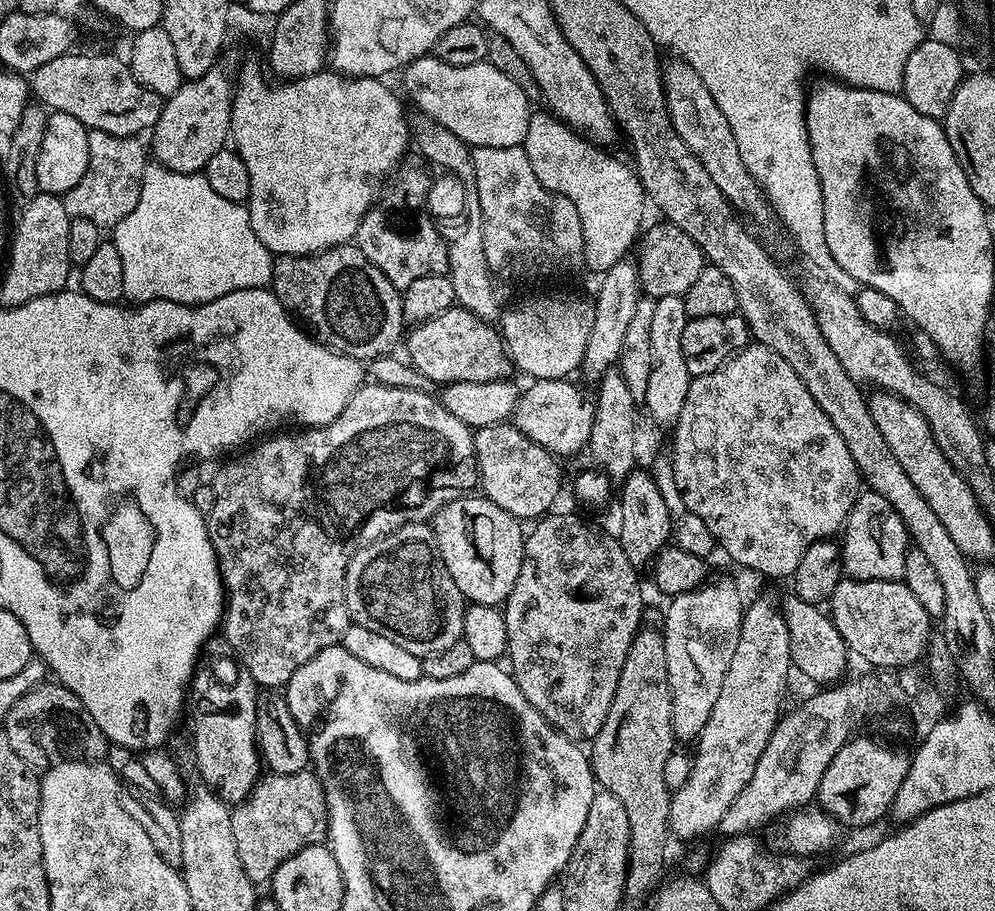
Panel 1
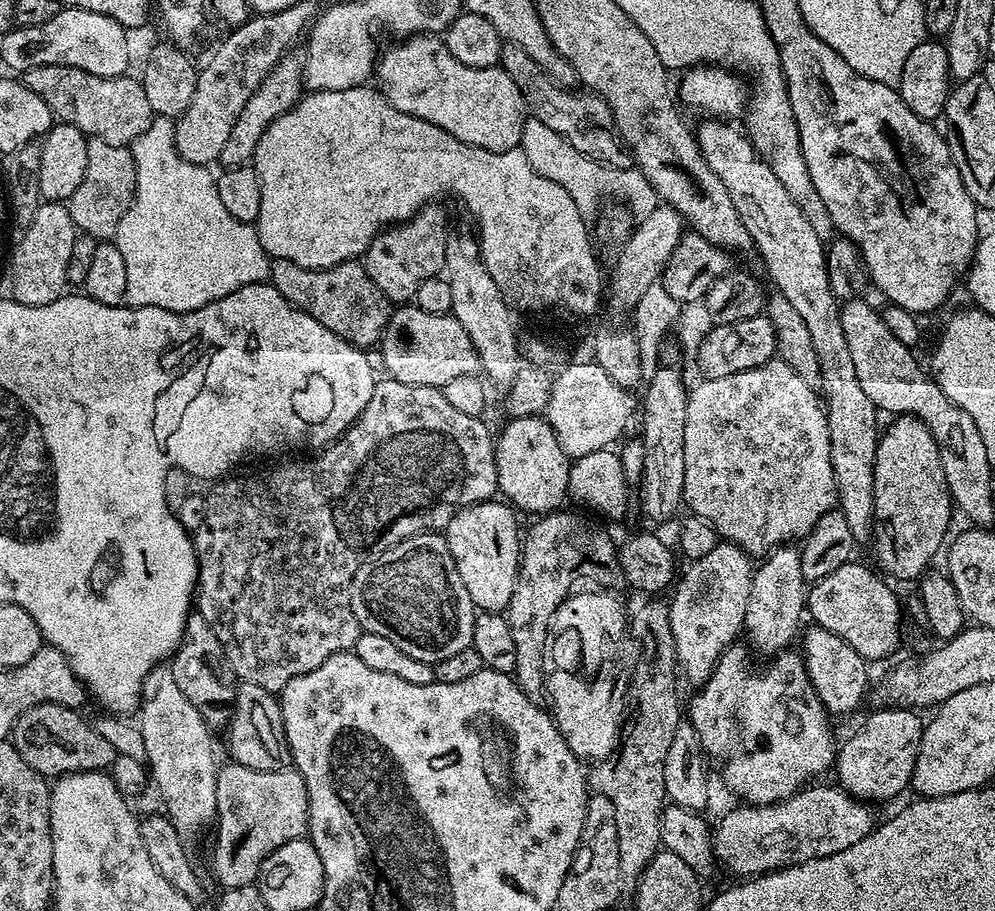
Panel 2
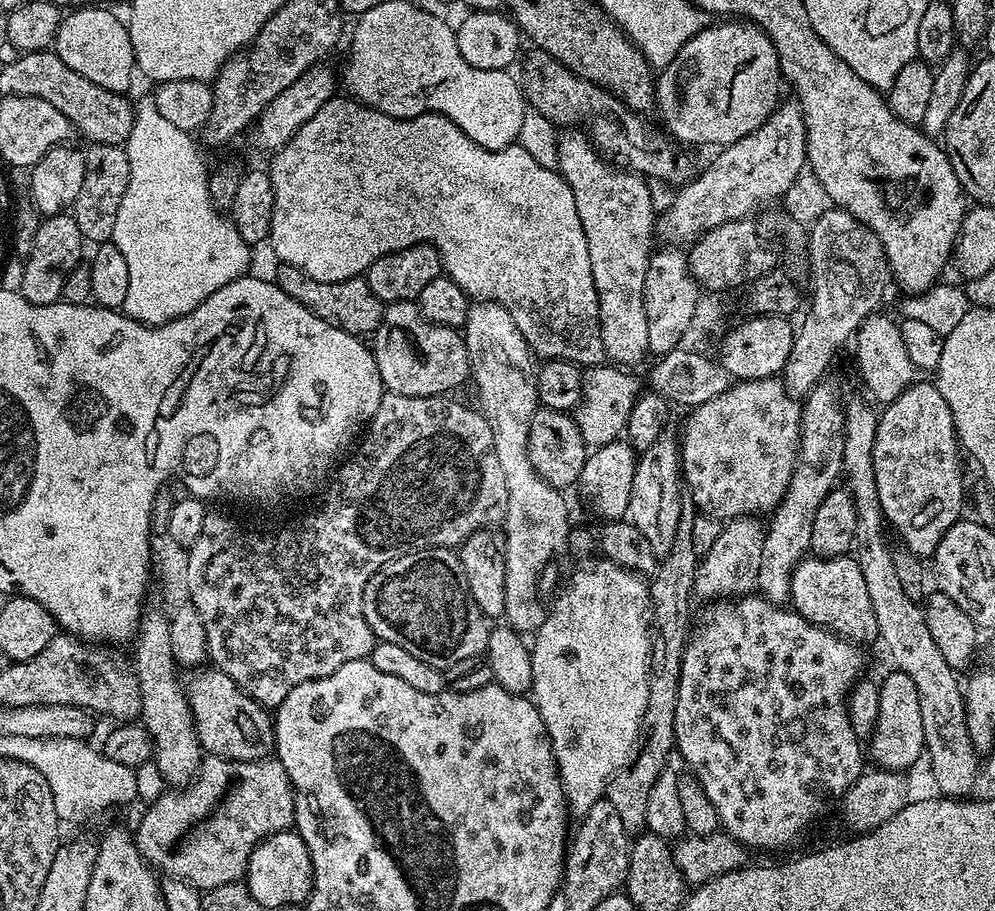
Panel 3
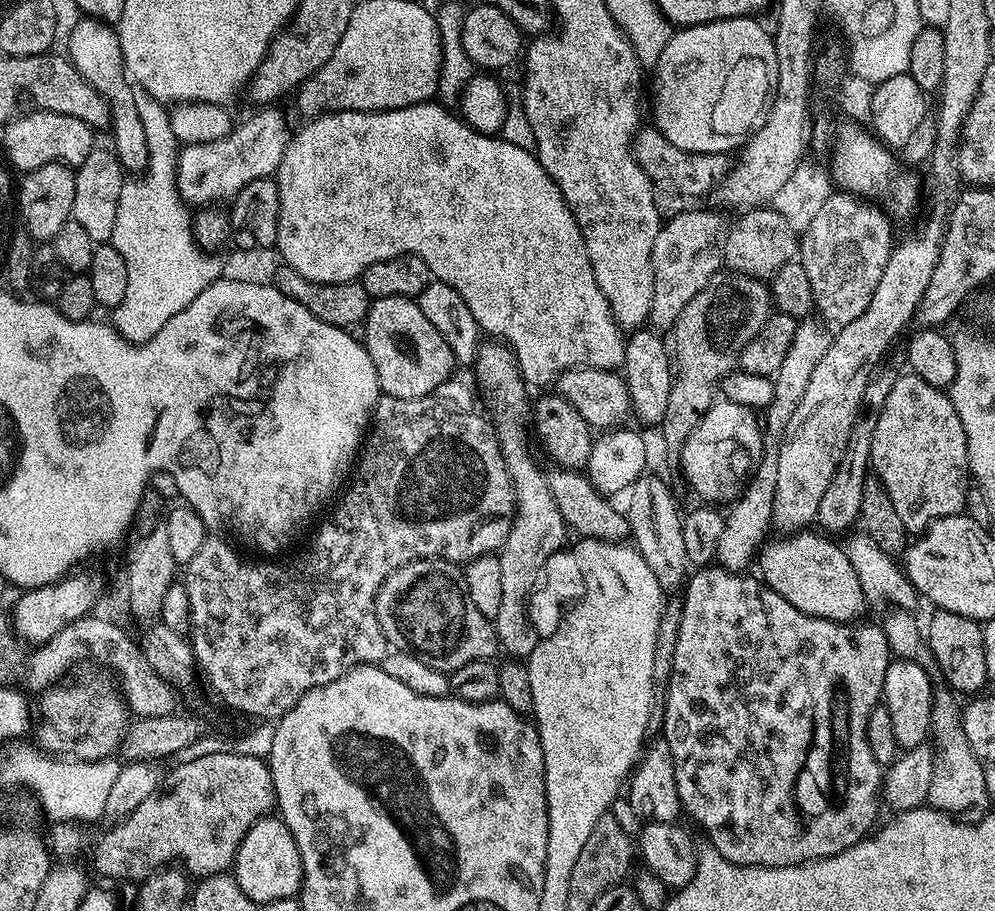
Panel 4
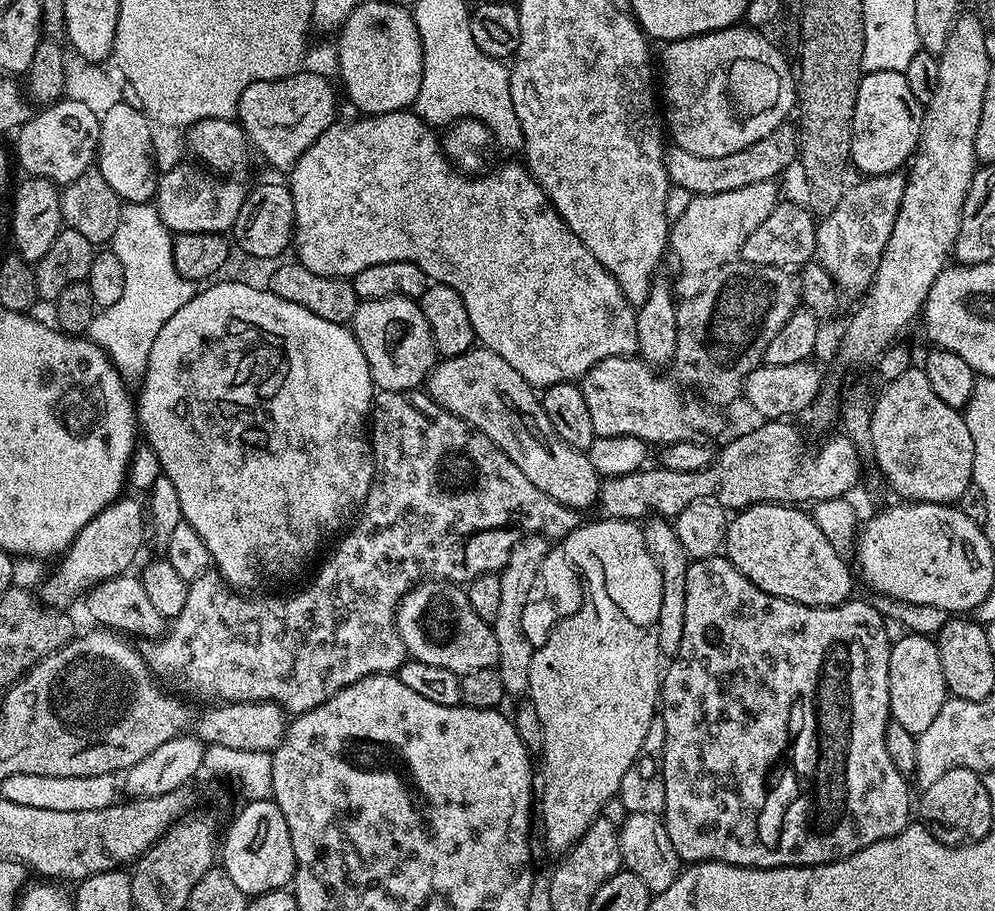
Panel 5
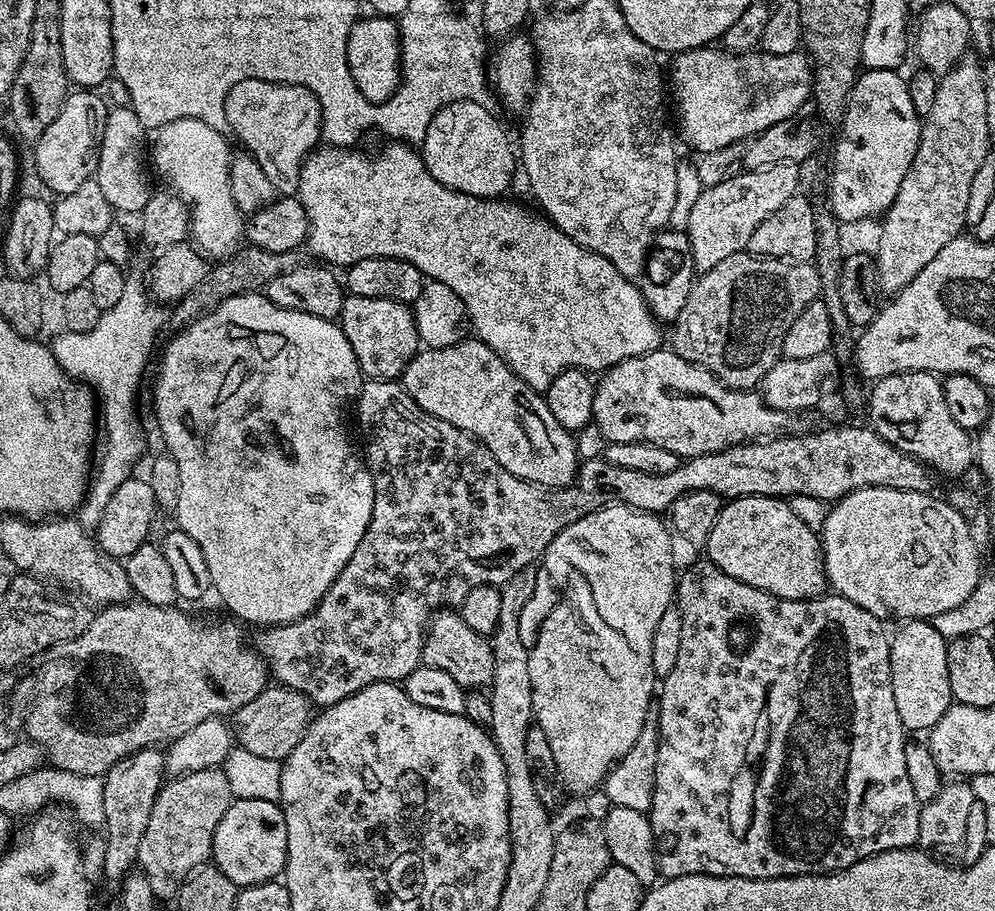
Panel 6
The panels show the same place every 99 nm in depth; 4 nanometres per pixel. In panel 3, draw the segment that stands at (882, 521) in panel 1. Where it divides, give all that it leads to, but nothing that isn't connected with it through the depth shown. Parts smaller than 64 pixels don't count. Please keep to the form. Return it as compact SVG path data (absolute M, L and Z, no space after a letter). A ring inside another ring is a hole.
M914 382L902 390L902 394L898 394L894 402L883 405L879 413L874 438L874 478L887 527L900 535L899 543L914 555L931 558L946 530L950 530L950 526L965 515L964 472L960 469L962 449L950 406L946 406L946 398L938 394L935 383L920 383Z

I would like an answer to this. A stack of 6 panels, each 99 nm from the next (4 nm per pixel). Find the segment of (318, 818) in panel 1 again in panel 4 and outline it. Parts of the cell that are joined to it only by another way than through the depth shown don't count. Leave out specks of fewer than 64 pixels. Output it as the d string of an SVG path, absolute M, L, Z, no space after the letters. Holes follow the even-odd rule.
M218 752L214 754L206 754L206 758L194 758L194 762L186 762L185 764L177 763L176 769L172 773L163 777L160 789L154 794L150 794L150 798L146 798L146 802L141 802L138 810L134 810L129 816L123 816L115 821L100 837L96 840L96 845L92 848L92 868L91 871L97 872L100 876L109 876L112 880L133 880L139 882L148 875L149 872L157 871L165 866L171 865L173 862L179 862L185 873L191 874L196 878L205 876L213 876L219 872L228 872L235 865L236 855L238 854L238 846L242 842L242 838L246 838L246 834L250 830L250 826L254 826L254 822L258 822L263 816L269 815L276 808L276 791L274 790L274 782L272 775L268 769L267 763L258 756L243 756L237 752Z

